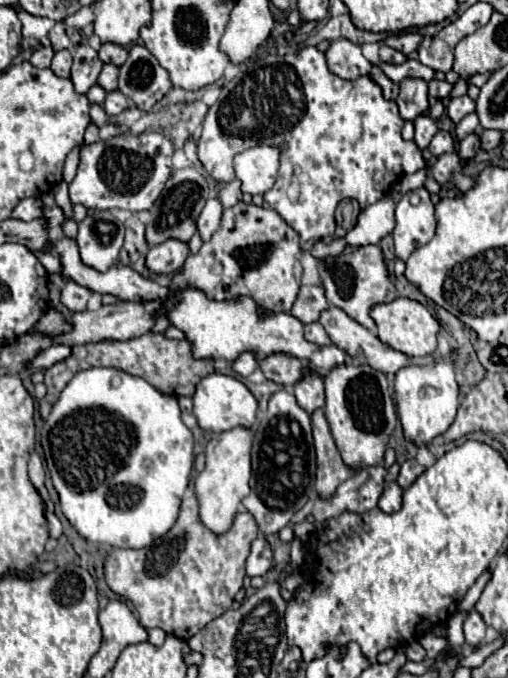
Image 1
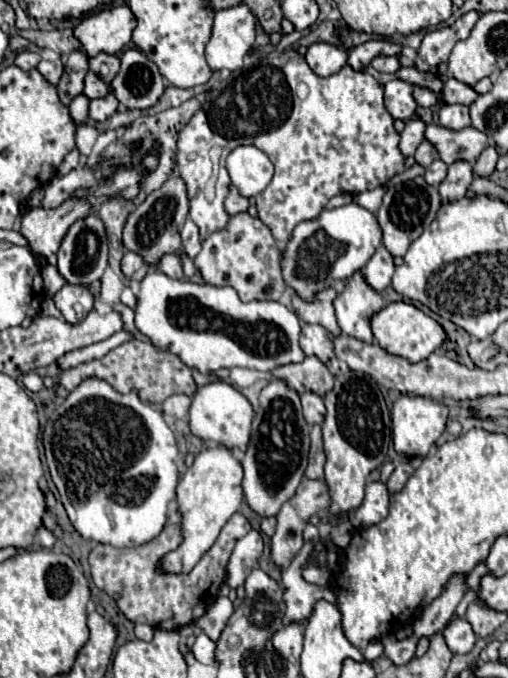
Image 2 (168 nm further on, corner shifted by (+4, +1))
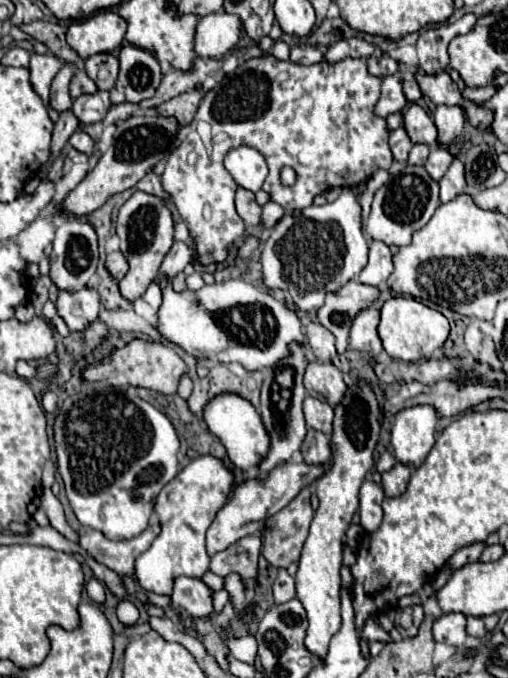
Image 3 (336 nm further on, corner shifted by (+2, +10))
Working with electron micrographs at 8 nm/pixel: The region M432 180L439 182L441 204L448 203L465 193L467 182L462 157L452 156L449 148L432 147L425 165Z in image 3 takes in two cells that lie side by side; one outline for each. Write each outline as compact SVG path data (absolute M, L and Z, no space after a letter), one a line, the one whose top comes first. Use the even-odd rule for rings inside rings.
M432 147L430 148L428 160L423 167L428 171L432 180L440 182L440 179L448 172L448 168L450 167L450 164L452 164L453 159L455 159L455 156L452 156L448 147Z
M455 156L448 168L448 172L439 182L441 204L448 203L456 199L458 195L465 193L466 187L465 166L462 157Z

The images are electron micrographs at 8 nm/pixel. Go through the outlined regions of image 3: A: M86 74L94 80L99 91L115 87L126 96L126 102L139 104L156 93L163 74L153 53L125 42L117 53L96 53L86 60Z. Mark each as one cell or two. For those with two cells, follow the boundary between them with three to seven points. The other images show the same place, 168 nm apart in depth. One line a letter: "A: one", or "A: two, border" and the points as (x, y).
A: two, border (117, 53), (118, 74), (115, 86)

